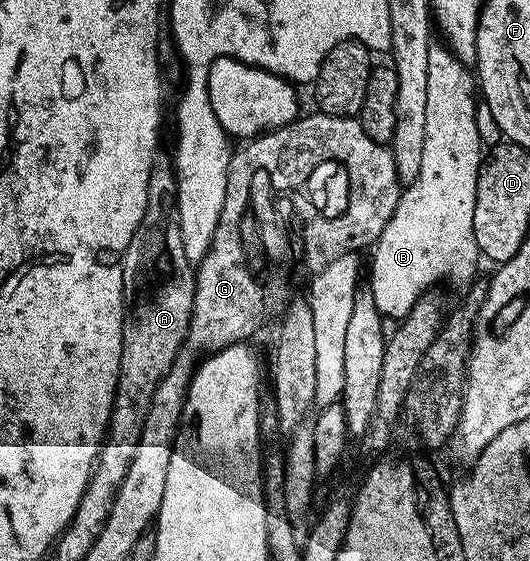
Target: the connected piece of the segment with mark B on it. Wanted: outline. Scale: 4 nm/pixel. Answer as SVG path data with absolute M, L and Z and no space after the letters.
M433 41L428 54L425 136L421 169L417 179L404 188L386 229L382 231L381 237L371 249L373 274L370 275L367 285L373 290L375 307L379 307L382 318L406 317L411 307L415 307L417 300L424 297L436 281L447 279L465 285L473 281L478 272L477 261L480 261L481 254L473 232L473 211L475 211L478 177L485 159L485 149L483 153L477 121L477 105L473 99L476 93L476 78L472 70L460 58L454 56L448 46Z

